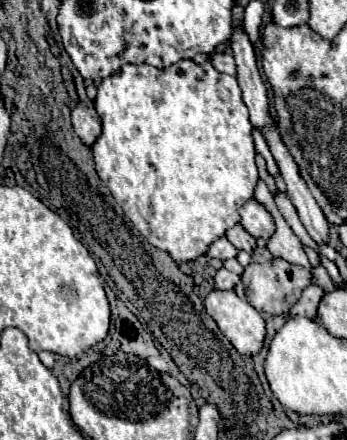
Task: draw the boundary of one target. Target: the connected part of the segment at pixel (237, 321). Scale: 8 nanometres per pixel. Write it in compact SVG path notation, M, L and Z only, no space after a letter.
M210 291L204 307L240 355L256 355L262 349L266 335L264 319L234 291Z

